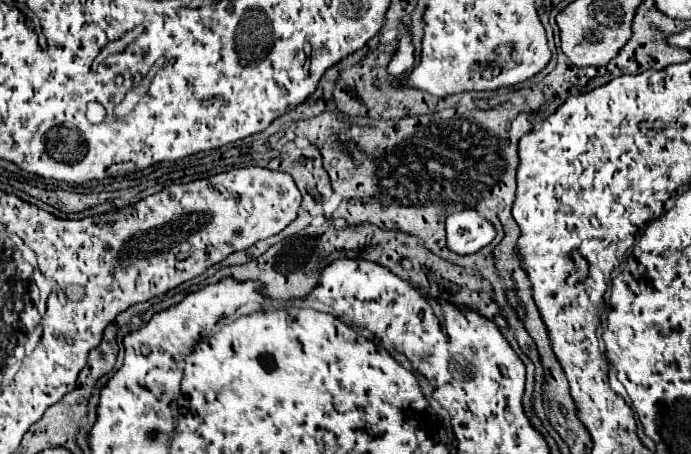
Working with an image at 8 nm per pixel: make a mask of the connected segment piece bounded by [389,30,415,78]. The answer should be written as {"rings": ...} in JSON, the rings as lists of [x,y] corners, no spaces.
{"rings":[[[407,30],[407,36],[403,38],[403,42],[399,44],[399,50],[395,52],[395,56],[393,56],[393,60],[391,60],[391,64],[389,64],[389,74],[391,76],[401,76],[403,72],[407,72],[407,70],[411,70],[411,66],[413,66],[413,44],[411,44],[411,32]]]}

